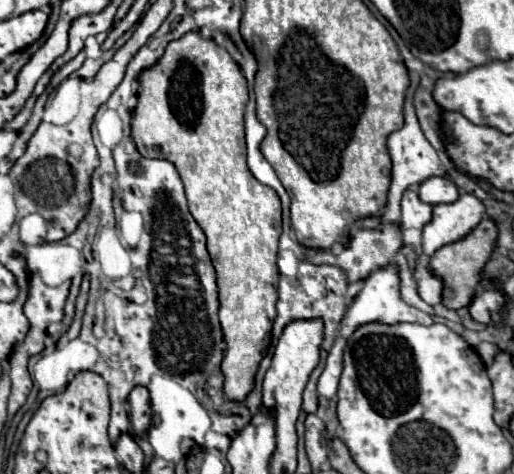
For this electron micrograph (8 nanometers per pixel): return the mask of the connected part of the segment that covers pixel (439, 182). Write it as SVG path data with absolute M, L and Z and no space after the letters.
M429 178L419 186L419 198L427 204L449 204L459 198L459 188L447 178Z

